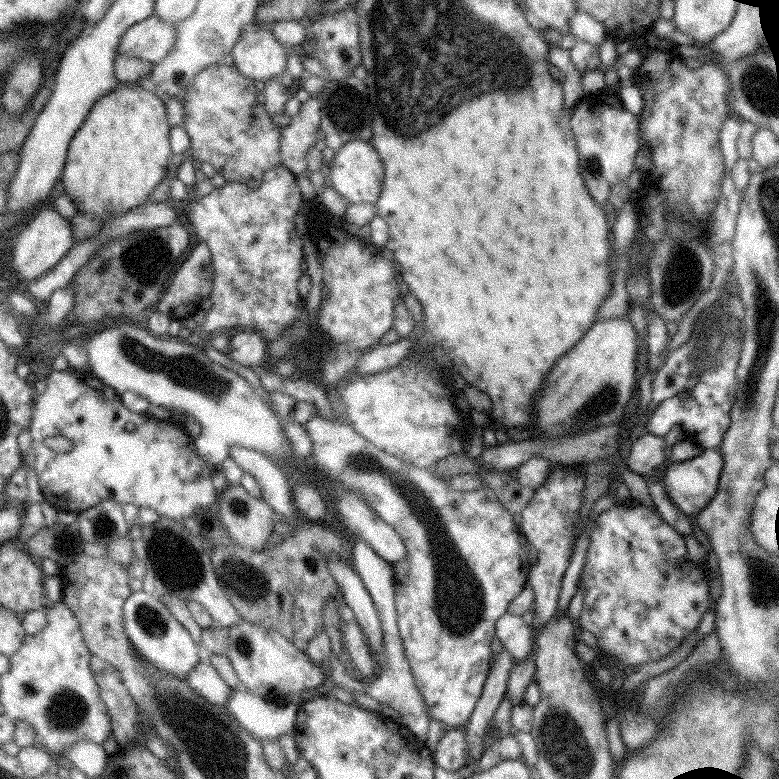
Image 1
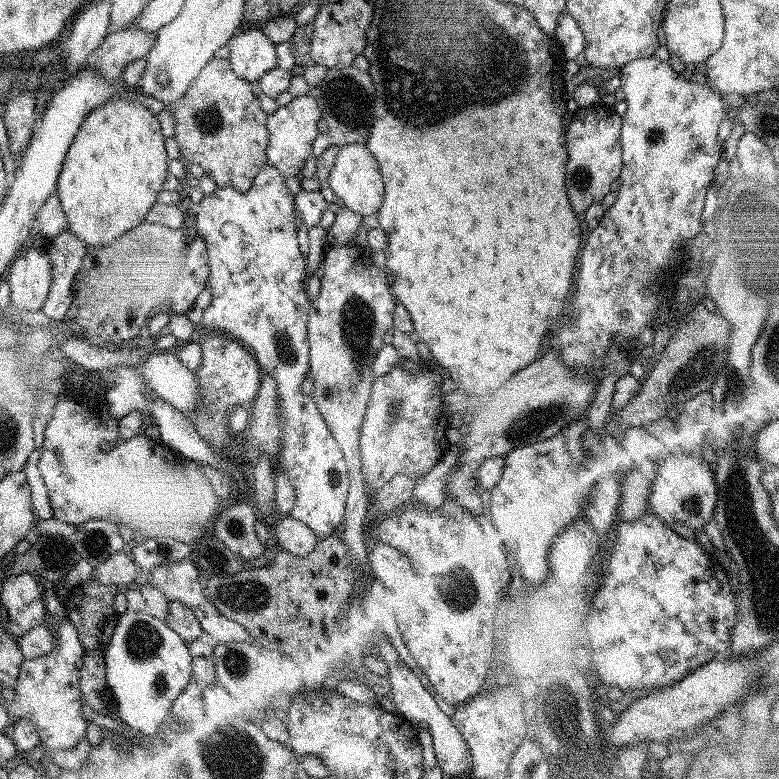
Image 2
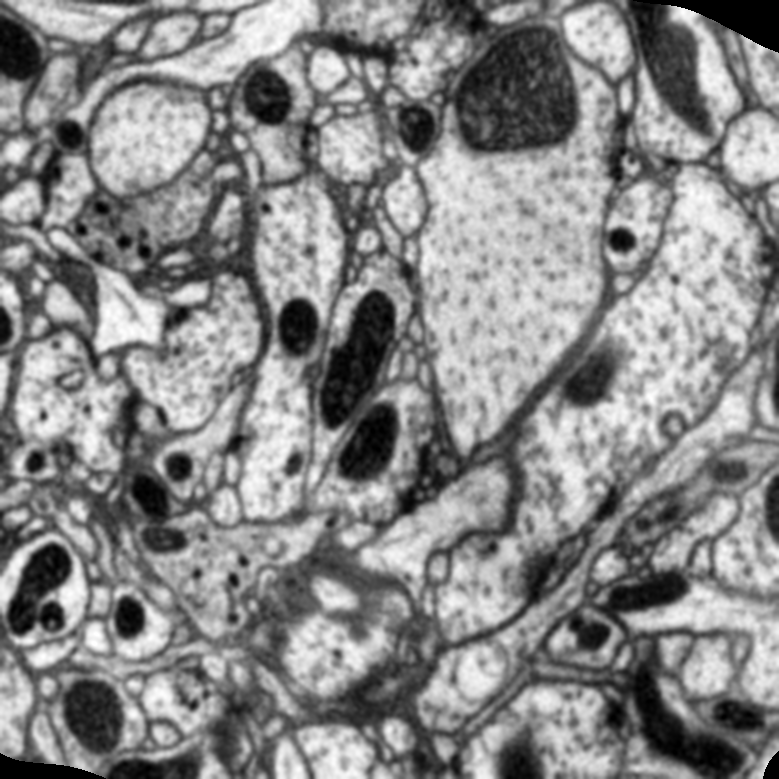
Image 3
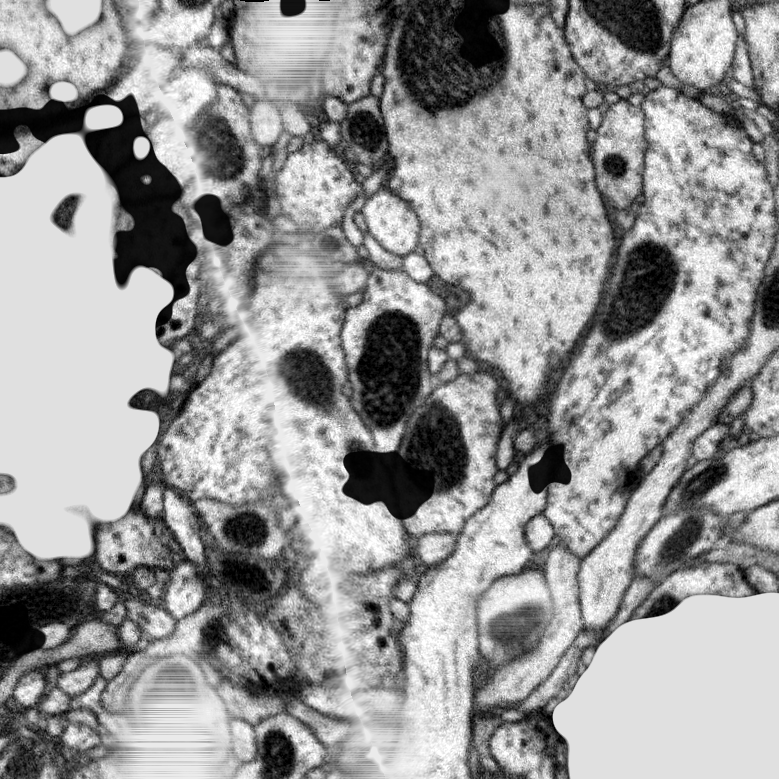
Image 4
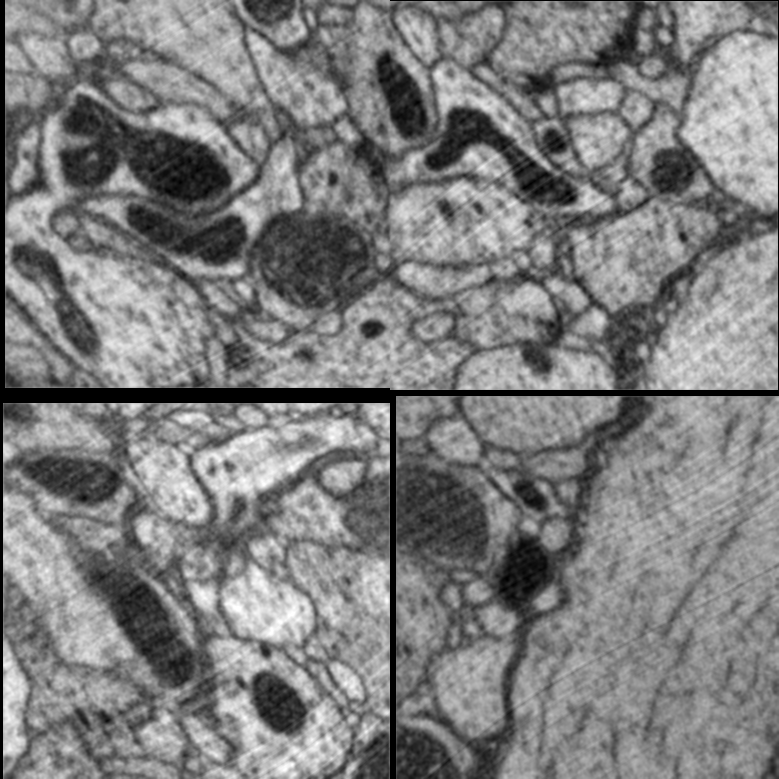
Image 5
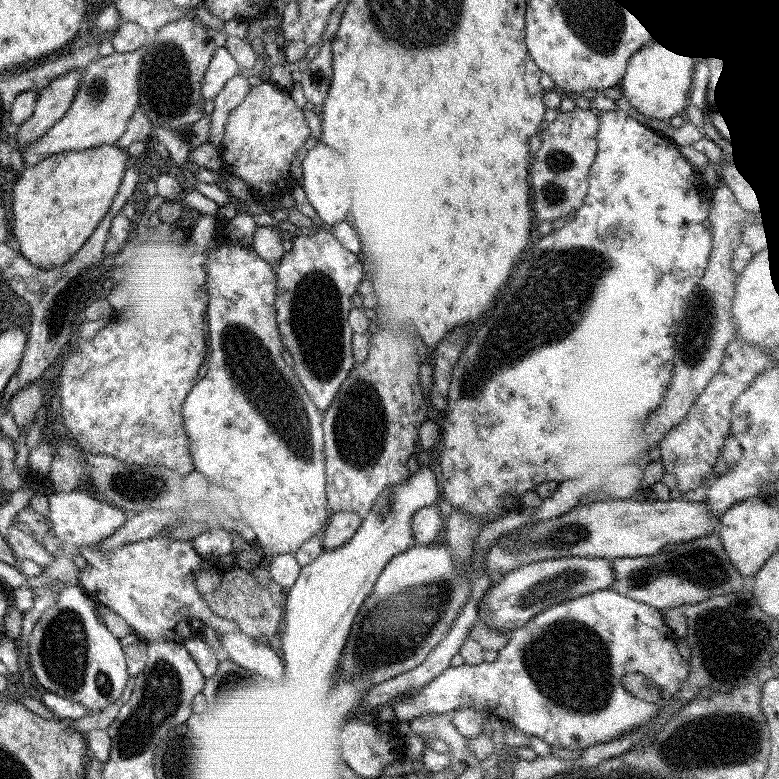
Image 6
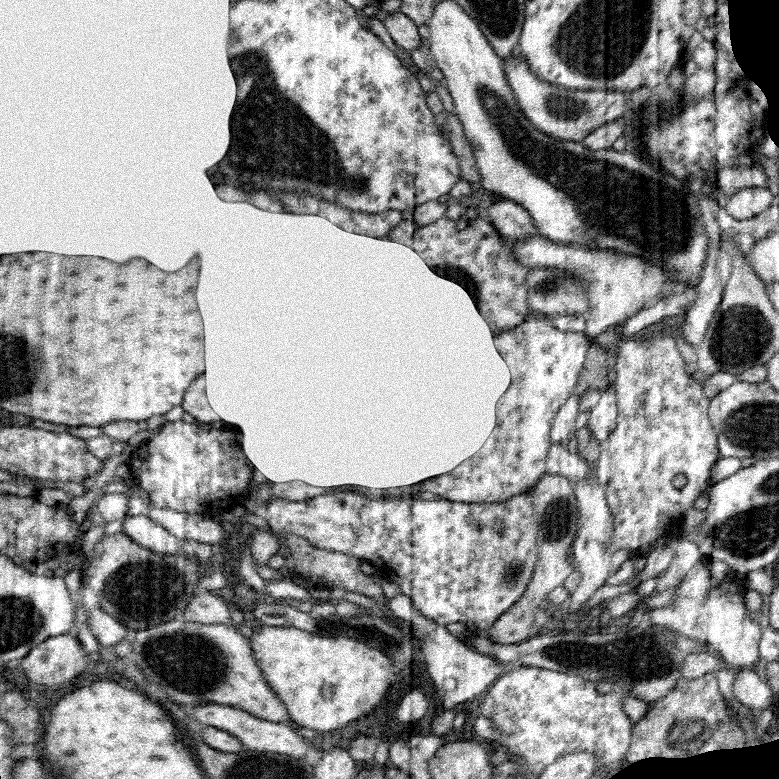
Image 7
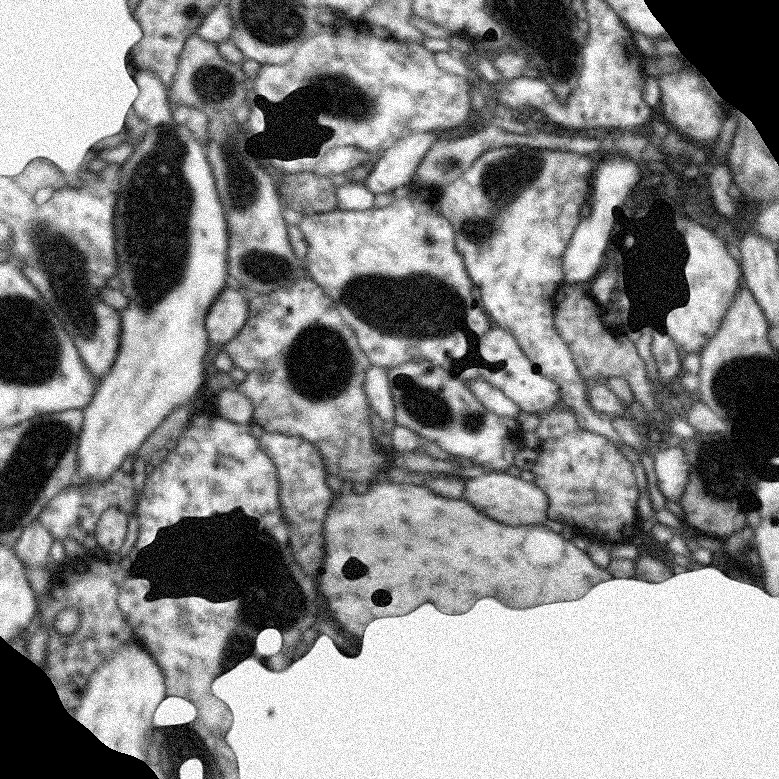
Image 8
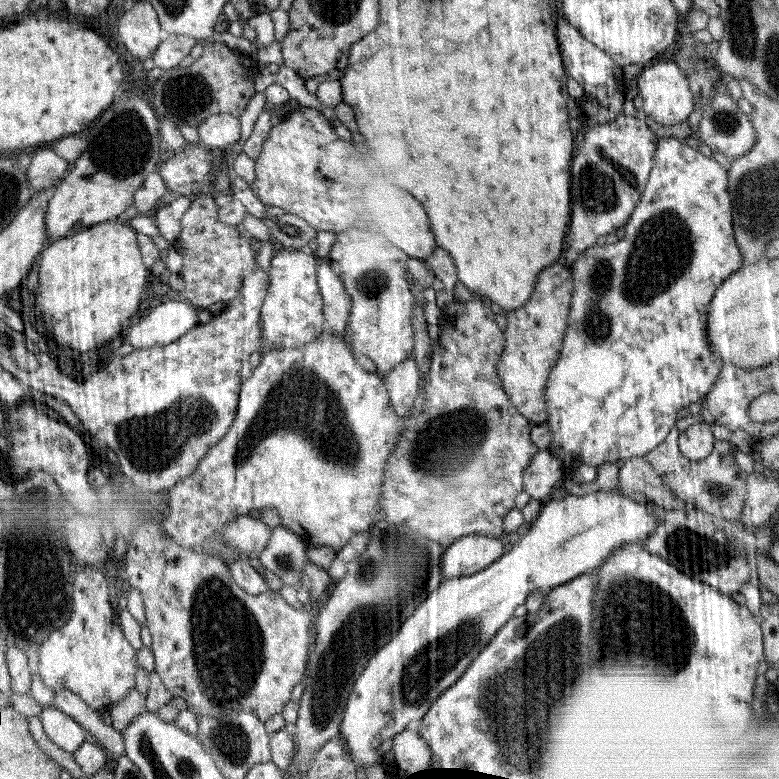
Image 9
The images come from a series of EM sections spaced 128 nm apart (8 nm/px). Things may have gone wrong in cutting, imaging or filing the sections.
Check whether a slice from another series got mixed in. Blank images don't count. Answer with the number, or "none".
5

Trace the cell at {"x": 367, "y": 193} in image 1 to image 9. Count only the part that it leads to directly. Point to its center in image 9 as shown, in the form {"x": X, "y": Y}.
{"x": 401, "y": 219}

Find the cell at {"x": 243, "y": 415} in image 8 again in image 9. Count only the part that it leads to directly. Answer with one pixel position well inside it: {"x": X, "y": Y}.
{"x": 543, "y": 473}

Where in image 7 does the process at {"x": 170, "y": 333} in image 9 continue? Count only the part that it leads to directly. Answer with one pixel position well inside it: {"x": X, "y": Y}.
{"x": 461, "y": 672}

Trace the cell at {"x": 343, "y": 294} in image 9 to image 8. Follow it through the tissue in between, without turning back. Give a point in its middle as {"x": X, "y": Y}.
{"x": 495, "y": 402}

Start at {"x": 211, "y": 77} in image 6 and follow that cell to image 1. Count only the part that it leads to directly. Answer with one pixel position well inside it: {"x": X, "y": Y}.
{"x": 258, "y": 57}

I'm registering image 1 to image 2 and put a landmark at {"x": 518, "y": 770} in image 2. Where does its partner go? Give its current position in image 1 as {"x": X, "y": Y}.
{"x": 513, "y": 774}

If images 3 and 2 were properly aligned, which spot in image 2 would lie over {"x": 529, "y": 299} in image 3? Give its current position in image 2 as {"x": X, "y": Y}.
{"x": 509, "y": 266}

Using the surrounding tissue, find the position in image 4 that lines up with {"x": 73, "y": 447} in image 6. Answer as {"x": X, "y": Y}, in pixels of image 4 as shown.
{"x": 180, "y": 508}

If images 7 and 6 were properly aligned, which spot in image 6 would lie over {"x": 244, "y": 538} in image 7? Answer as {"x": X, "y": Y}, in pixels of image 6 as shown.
{"x": 195, "y": 180}

